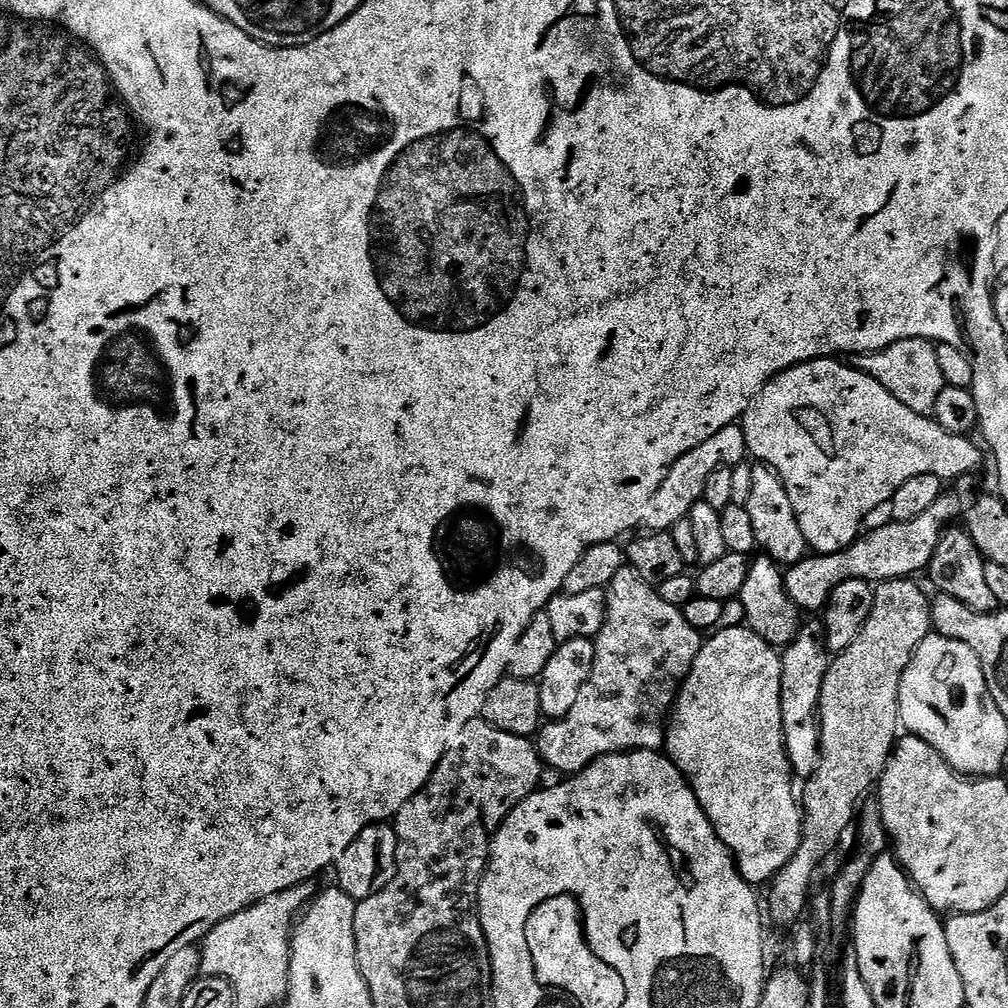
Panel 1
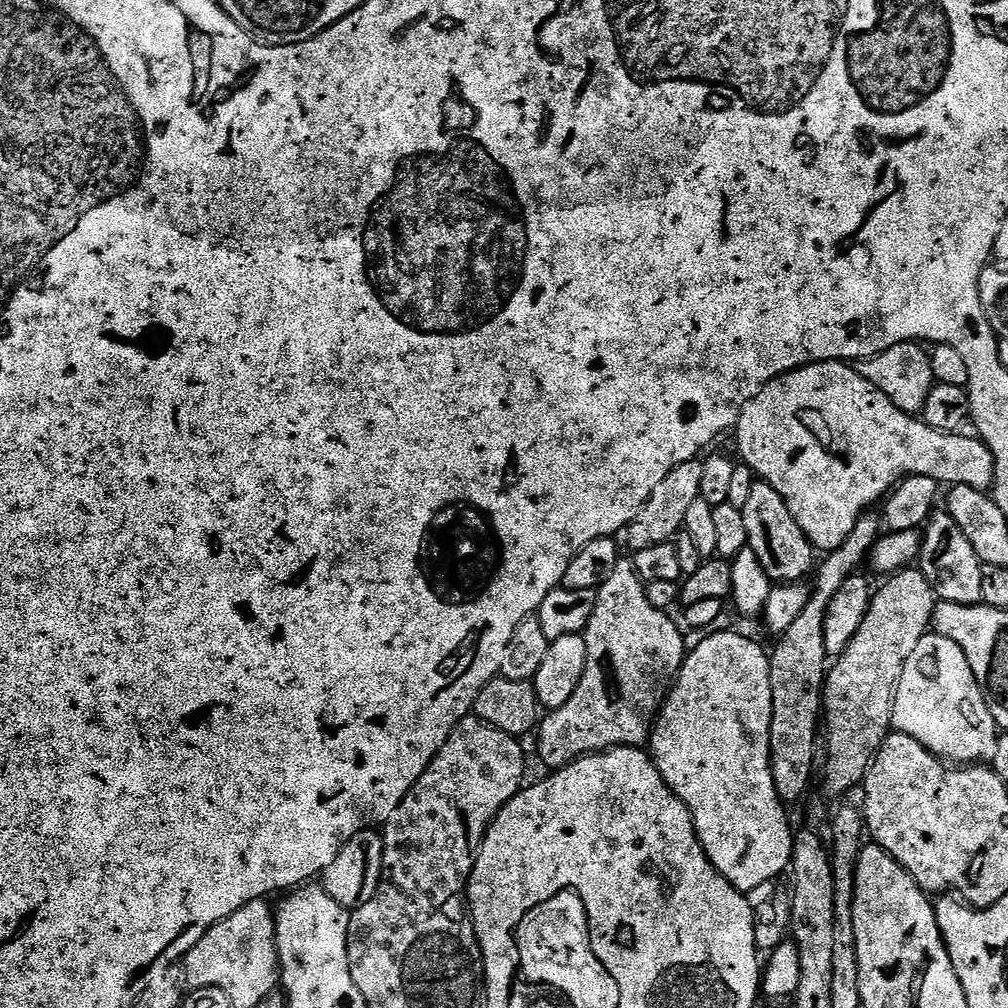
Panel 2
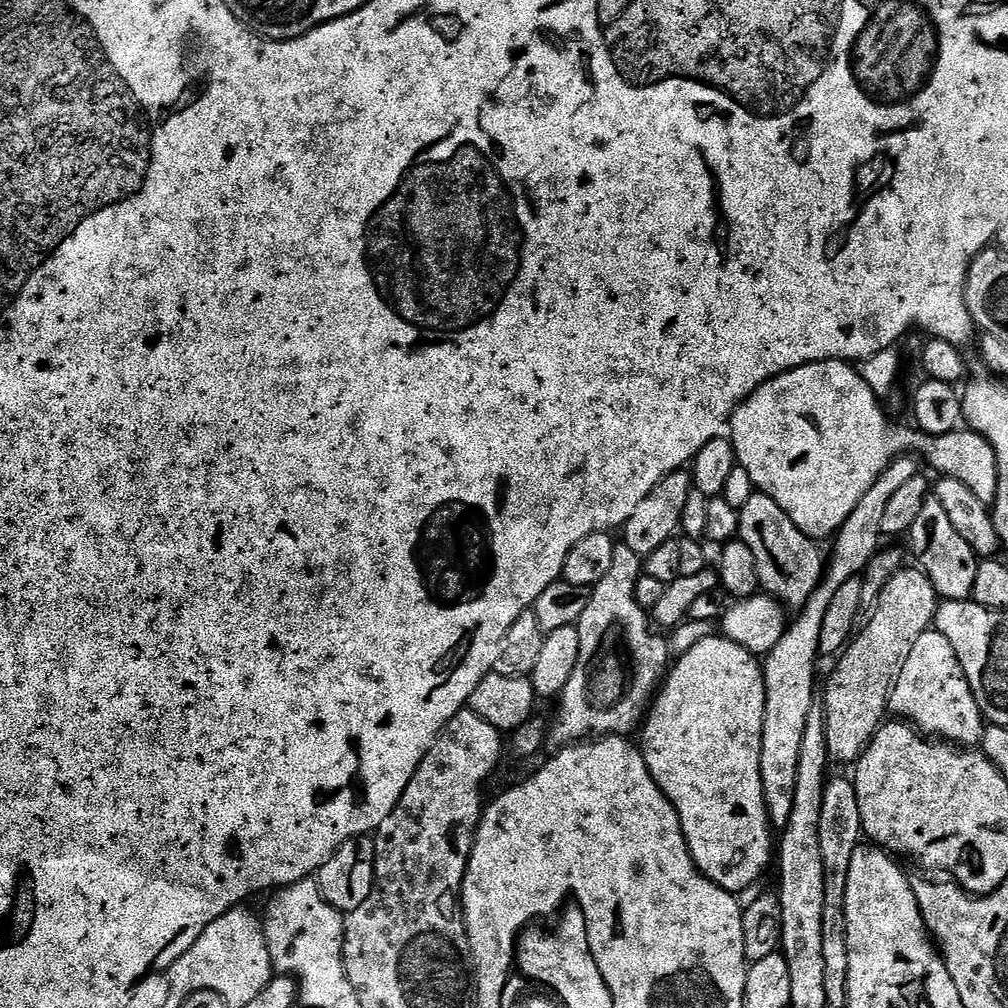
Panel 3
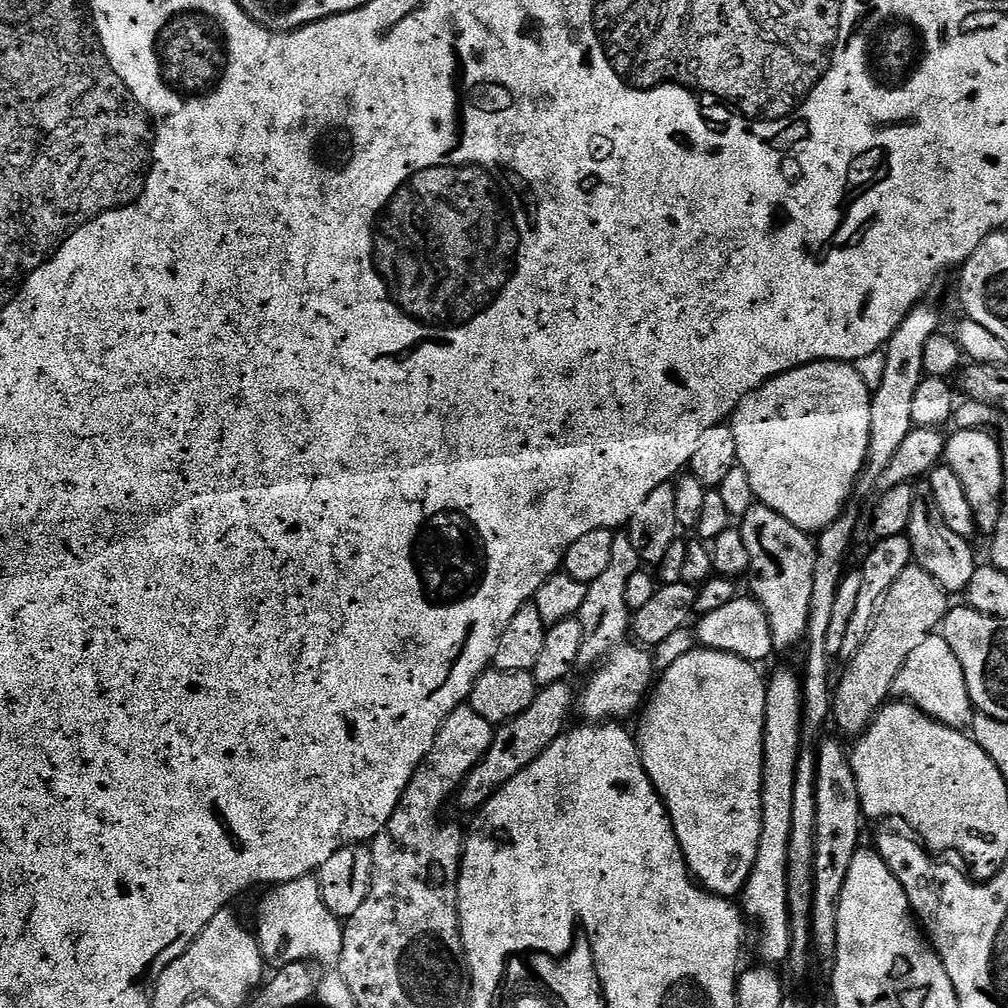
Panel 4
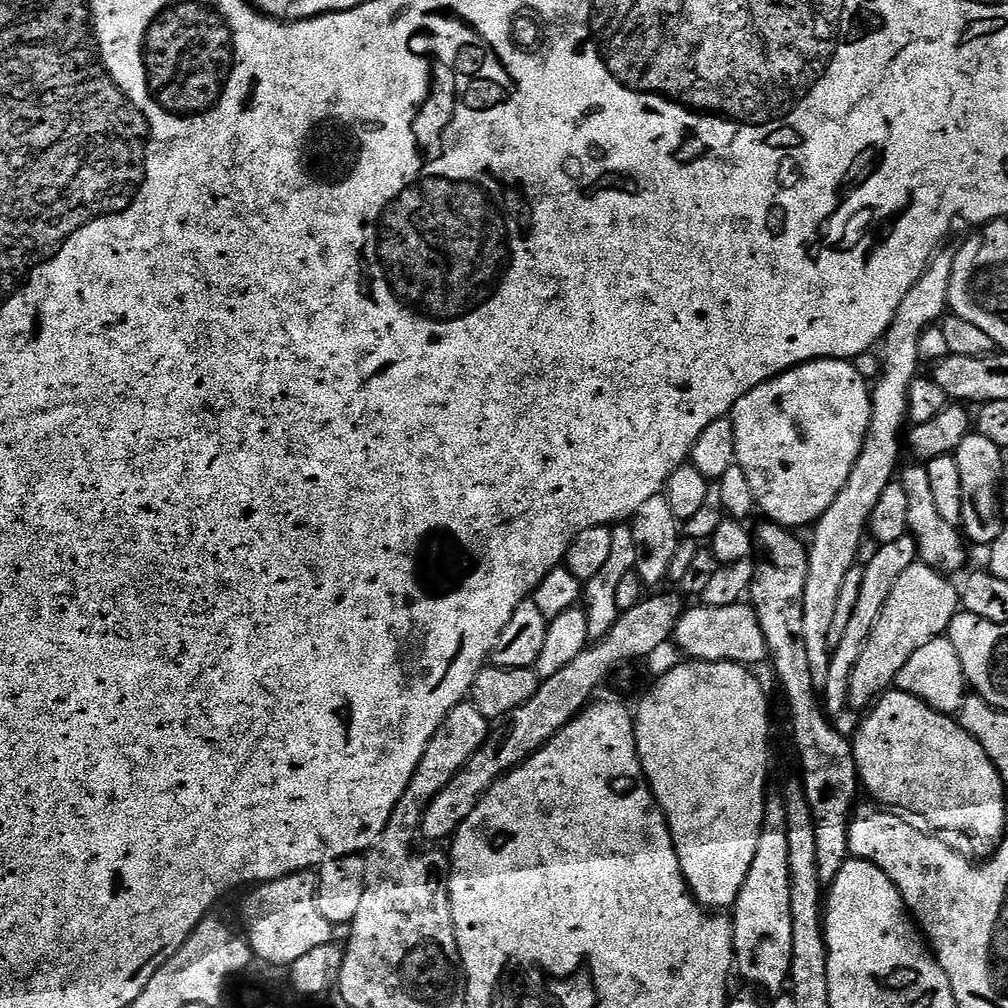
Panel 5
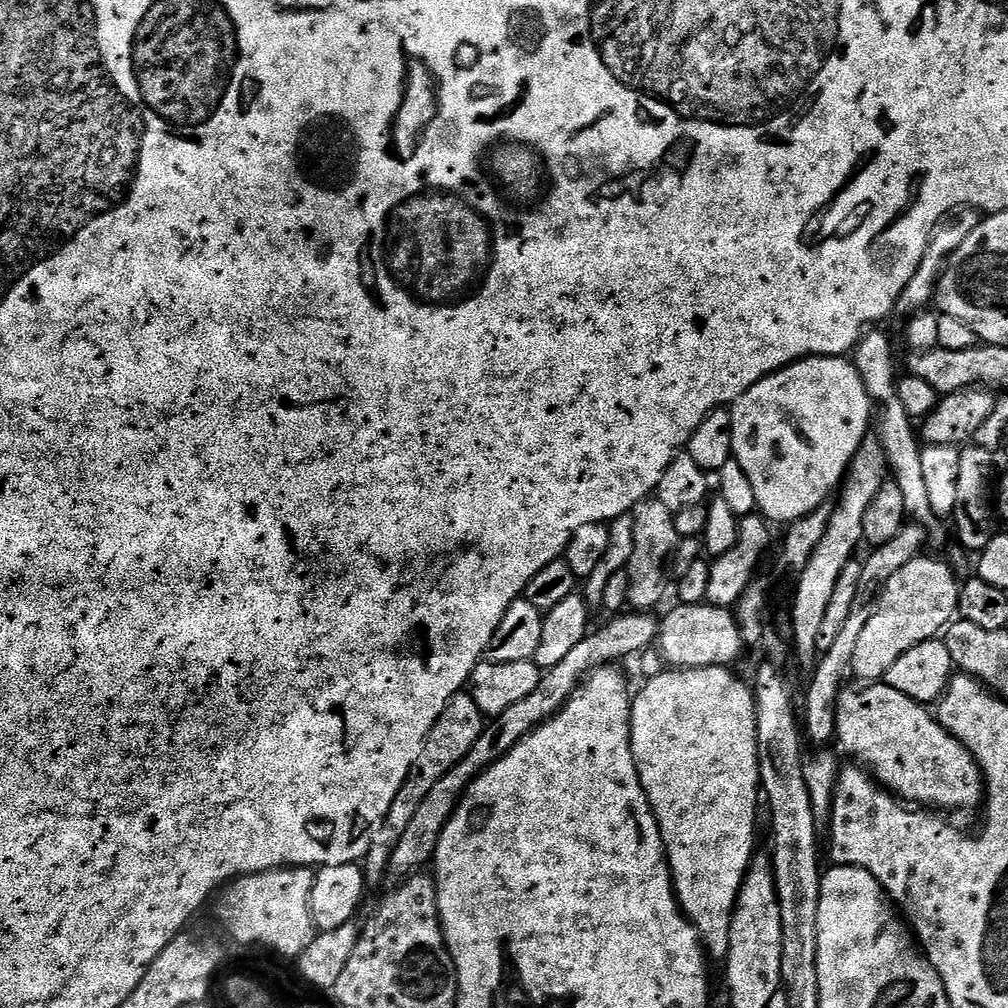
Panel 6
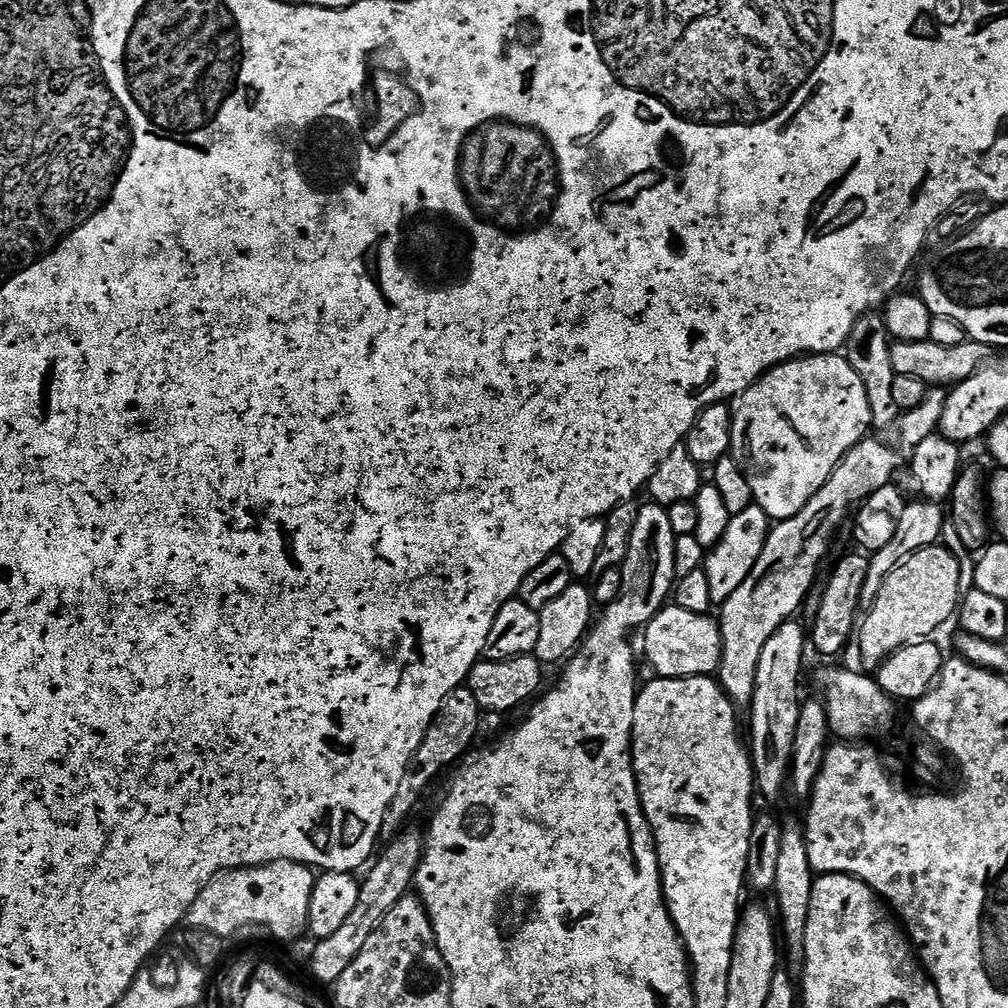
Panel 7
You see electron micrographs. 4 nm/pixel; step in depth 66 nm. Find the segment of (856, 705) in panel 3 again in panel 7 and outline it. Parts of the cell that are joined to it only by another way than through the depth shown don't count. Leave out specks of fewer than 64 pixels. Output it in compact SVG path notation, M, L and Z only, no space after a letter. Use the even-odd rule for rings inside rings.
M944 547L923 548L918 554L906 558L906 562L886 578L882 590L878 590L872 609L863 613L858 640L860 636L860 660L865 669L875 670L887 656L893 656L900 648L935 637L935 632L951 616L953 619L957 615L962 599L958 562L956 552Z

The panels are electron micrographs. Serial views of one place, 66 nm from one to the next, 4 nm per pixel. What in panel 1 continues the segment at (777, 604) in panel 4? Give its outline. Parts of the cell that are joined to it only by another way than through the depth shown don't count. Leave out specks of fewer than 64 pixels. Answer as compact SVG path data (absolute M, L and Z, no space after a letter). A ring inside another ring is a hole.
M753 463L752 473L754 479L750 489L750 502L746 507L750 514L750 526L754 526L756 548L780 566L796 564L804 559L809 547L802 534L802 526L798 526L794 506L790 506L790 494L786 494L786 486L780 475L767 464Z

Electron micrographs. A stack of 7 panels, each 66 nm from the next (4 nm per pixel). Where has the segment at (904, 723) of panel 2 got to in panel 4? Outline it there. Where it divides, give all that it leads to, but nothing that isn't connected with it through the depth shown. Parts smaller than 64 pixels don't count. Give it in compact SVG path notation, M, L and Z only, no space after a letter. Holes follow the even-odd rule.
M930 635L926 638L926 642L914 646L914 651L910 653L910 658L906 658L898 674L894 692L901 701L915 704L939 724L961 730L971 725L974 709L970 694L966 690L966 678L962 674L962 666L958 663L958 658L954 658L943 635Z

